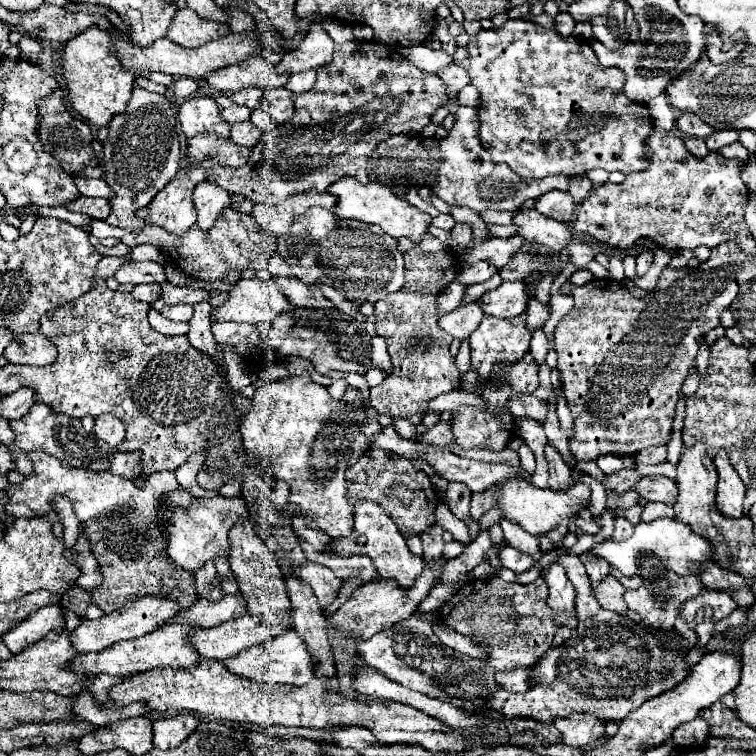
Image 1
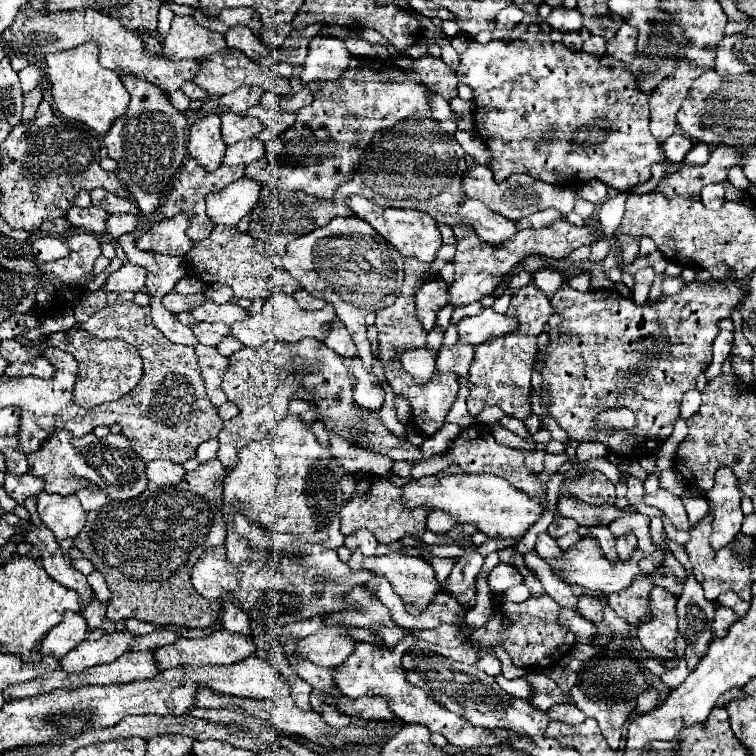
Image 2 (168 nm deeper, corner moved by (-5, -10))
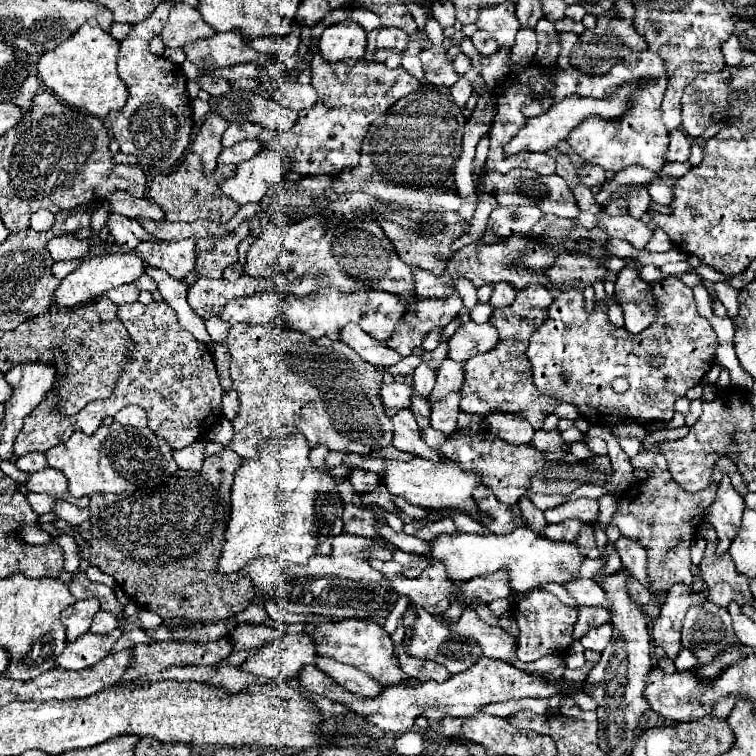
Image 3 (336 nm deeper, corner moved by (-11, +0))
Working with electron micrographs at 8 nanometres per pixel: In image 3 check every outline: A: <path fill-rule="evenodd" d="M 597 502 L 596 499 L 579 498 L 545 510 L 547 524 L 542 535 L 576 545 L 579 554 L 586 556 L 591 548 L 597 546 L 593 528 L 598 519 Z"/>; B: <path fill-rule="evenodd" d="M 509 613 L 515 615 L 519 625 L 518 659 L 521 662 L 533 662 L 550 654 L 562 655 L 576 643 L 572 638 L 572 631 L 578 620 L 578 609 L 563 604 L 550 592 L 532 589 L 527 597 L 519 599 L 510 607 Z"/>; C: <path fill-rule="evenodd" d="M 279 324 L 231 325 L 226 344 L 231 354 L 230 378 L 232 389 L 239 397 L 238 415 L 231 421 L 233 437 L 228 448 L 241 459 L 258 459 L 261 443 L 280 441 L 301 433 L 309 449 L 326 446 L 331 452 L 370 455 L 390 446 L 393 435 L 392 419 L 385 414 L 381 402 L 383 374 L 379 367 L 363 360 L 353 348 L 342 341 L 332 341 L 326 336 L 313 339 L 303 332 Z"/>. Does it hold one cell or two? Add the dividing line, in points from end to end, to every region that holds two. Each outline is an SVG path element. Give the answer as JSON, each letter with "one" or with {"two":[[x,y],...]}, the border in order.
{"A":{"two":[[547,523],[575,518],[594,524]]},"B":"one","C":"one"}

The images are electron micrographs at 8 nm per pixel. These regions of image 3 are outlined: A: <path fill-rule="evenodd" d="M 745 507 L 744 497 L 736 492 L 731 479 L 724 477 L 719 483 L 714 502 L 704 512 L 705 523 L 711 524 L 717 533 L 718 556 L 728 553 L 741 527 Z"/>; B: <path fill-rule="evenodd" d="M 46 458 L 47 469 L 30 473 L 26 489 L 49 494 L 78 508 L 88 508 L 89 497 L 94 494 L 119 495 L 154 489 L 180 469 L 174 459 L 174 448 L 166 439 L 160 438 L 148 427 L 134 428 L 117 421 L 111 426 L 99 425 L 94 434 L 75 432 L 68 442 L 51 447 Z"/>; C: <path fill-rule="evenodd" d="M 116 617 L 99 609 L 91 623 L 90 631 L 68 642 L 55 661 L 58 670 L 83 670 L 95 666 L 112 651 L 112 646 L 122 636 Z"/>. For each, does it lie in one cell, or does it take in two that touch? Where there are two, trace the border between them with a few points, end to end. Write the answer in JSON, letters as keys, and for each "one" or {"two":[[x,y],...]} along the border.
{"A":"one","B":{"two":[[48,467],[54,467],[62,473],[67,480],[68,490],[75,497],[88,497]]},"C":{"two":[[117,628],[115,627],[108,633],[90,631]]}}

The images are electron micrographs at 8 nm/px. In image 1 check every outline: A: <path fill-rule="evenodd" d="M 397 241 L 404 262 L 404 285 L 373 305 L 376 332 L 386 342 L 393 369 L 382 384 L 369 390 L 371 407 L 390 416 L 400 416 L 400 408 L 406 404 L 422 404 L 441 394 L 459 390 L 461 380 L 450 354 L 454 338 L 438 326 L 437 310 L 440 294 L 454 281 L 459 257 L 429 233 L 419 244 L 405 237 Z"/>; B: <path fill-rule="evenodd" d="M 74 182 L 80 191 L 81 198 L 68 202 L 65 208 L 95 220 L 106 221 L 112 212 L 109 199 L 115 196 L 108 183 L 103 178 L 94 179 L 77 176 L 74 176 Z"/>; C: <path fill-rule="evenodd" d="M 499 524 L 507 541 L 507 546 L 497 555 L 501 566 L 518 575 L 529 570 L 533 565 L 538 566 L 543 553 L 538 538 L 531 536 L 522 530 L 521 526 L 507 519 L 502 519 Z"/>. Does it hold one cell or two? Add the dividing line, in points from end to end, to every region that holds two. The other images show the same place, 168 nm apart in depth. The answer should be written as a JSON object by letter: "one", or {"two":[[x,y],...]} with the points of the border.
{"A":"one","B":{"two":[[81,196],[98,196],[108,199]]},"C":{"two":[[507,545],[509,544],[526,553],[531,558],[533,564]]}}

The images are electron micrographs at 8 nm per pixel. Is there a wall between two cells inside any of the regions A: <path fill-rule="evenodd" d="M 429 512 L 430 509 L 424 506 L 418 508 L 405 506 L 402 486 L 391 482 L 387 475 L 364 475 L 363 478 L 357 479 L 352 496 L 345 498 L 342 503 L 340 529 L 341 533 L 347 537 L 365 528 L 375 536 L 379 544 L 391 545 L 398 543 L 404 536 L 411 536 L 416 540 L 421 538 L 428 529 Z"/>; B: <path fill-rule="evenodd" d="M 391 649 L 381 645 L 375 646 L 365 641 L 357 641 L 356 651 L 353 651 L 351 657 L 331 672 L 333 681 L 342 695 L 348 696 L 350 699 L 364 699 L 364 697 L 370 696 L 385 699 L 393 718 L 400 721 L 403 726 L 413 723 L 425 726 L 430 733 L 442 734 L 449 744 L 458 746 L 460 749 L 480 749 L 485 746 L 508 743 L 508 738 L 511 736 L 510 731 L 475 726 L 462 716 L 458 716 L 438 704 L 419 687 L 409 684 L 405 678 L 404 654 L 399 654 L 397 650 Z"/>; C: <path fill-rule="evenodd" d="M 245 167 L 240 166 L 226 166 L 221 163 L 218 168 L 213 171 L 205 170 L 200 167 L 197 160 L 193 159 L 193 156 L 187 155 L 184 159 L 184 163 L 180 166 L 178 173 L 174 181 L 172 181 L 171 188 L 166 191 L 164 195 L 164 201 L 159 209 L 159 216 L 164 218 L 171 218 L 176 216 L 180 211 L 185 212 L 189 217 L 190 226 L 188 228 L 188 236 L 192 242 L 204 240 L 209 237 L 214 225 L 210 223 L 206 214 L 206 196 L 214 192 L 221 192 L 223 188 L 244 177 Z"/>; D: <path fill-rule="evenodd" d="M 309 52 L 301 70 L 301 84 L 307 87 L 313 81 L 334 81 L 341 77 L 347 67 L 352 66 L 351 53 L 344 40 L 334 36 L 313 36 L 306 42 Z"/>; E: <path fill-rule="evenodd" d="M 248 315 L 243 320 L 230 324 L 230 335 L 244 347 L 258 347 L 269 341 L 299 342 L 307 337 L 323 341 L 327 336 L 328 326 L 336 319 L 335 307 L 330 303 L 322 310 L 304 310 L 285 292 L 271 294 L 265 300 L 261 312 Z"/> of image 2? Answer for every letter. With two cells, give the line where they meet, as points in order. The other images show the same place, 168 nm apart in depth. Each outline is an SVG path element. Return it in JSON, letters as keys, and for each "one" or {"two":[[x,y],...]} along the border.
{"A":"one","B":"one","C":"one","D":"one","E":"one"}

